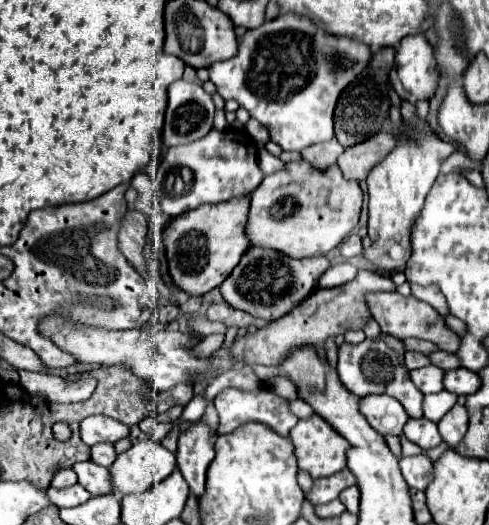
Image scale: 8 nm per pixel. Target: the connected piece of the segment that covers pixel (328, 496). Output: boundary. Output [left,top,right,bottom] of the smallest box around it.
[308,468,354,504]

